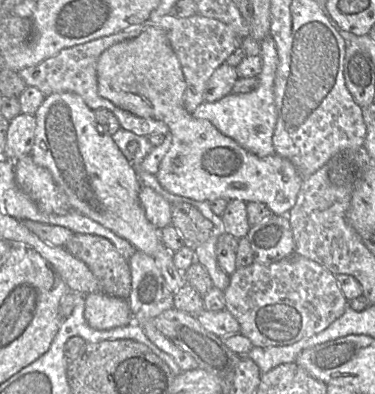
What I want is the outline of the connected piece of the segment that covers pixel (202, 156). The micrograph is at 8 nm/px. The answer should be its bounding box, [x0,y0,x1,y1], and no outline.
[96,26,303,216]

